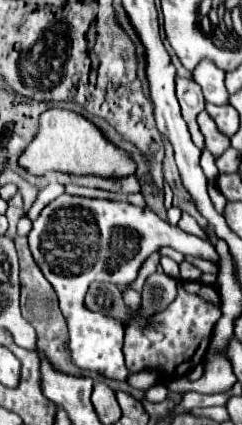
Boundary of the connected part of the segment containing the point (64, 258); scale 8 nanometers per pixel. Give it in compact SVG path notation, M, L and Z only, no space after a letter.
M61 195L51 201L41 215L33 221L29 233L29 249L37 261L45 279L53 285L61 313L69 327L71 361L83 371L95 371L103 377L125 381L129 371L123 361L123 323L91 319L89 309L83 303L91 281L107 281L117 285L129 285L141 267L141 263L159 247L171 247L183 255L203 257L219 261L215 245L183 229L169 225L157 217L151 209L141 209L119 201L99 201L85 197Z

